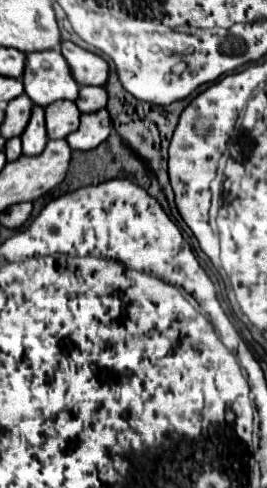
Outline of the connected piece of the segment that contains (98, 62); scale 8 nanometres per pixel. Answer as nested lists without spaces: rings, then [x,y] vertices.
[[[63,42],[61,54],[69,62],[71,72],[81,86],[105,86],[107,84],[109,64],[101,56],[87,52],[73,42]]]

